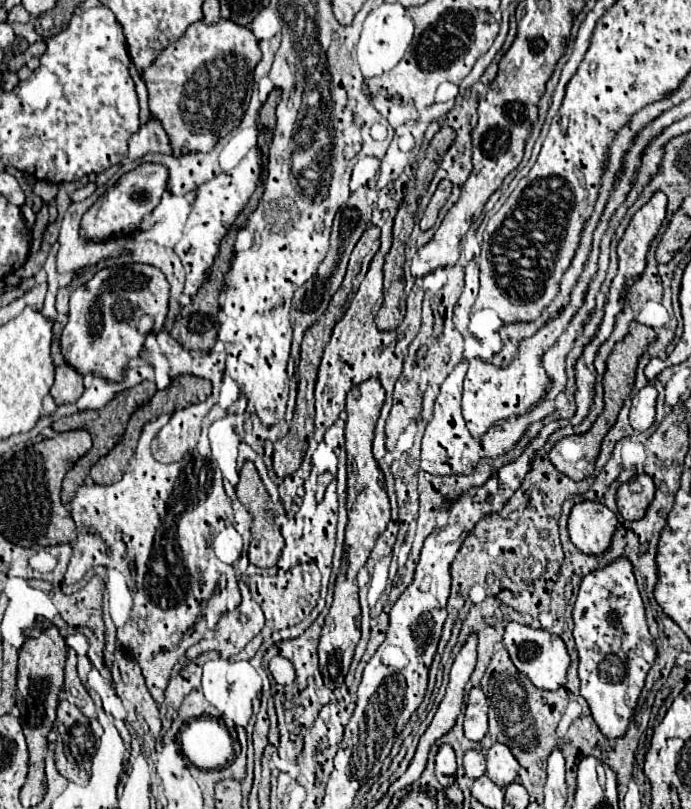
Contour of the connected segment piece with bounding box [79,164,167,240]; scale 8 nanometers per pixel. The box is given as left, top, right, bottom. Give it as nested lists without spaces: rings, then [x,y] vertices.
[[[141,164],[139,168],[123,174],[117,184],[97,198],[97,202],[83,214],[81,236],[85,240],[107,240],[111,236],[127,236],[139,228],[139,222],[155,210],[161,194],[167,188],[167,168],[161,164]]]

